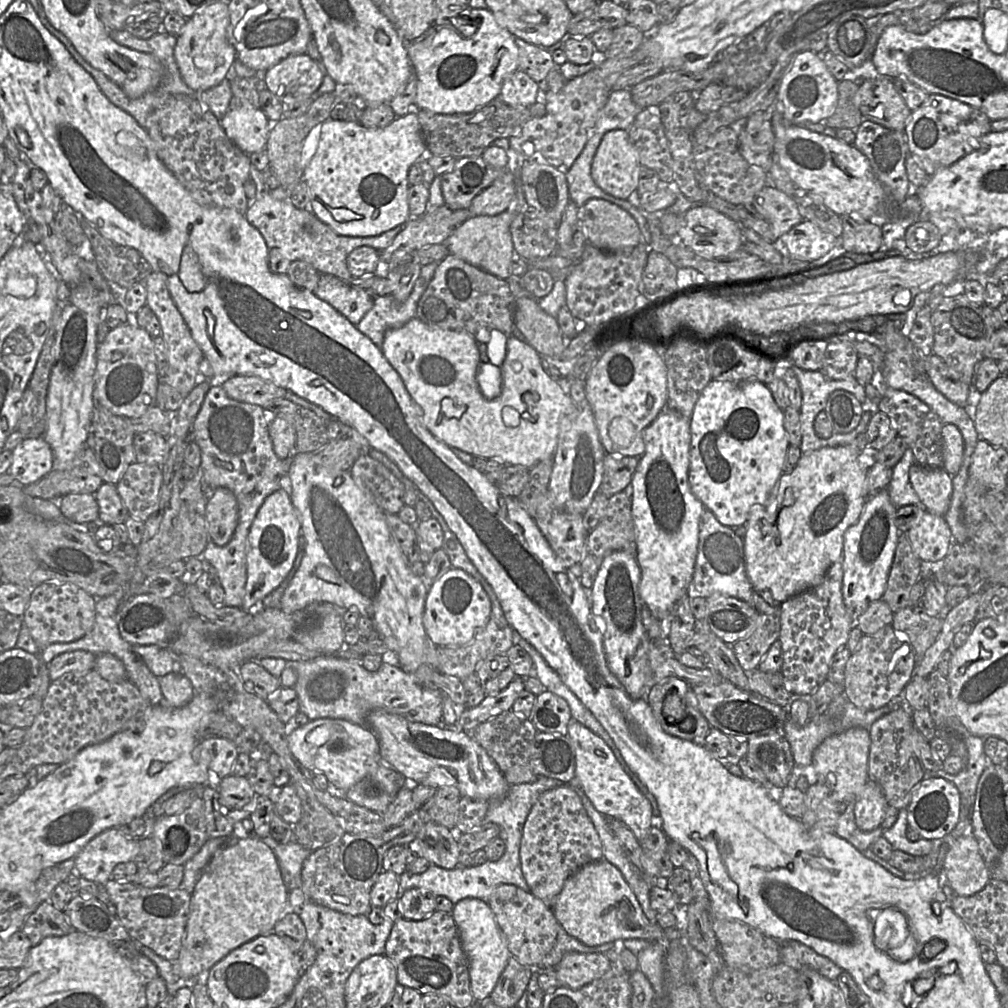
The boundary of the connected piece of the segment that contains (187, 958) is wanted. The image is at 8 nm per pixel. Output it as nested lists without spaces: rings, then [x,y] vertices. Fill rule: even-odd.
[[[254,834],[244,838],[231,835],[213,855],[199,878],[190,899],[190,912],[174,973],[183,982],[195,982],[229,952],[255,939],[273,933],[274,926],[288,910],[288,888],[271,848]]]

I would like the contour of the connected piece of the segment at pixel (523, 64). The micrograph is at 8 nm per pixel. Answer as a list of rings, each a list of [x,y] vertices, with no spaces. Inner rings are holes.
[[[514,37],[519,50],[518,69],[530,75],[539,85],[543,92],[549,90],[547,76],[555,66],[552,53],[528,43],[518,37]]]

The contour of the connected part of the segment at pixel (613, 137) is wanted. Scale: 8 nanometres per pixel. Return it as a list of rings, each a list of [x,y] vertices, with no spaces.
[[[615,129],[603,136],[592,161],[591,175],[603,191],[626,200],[637,189],[639,167],[638,151],[628,130]]]

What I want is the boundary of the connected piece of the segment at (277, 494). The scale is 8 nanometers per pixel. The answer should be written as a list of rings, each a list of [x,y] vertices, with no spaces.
[[[289,477],[280,479],[281,488],[269,495],[259,508],[247,538],[247,581],[242,609],[249,611],[261,605],[262,600],[275,590],[290,572],[299,546],[301,524],[291,501]]]

